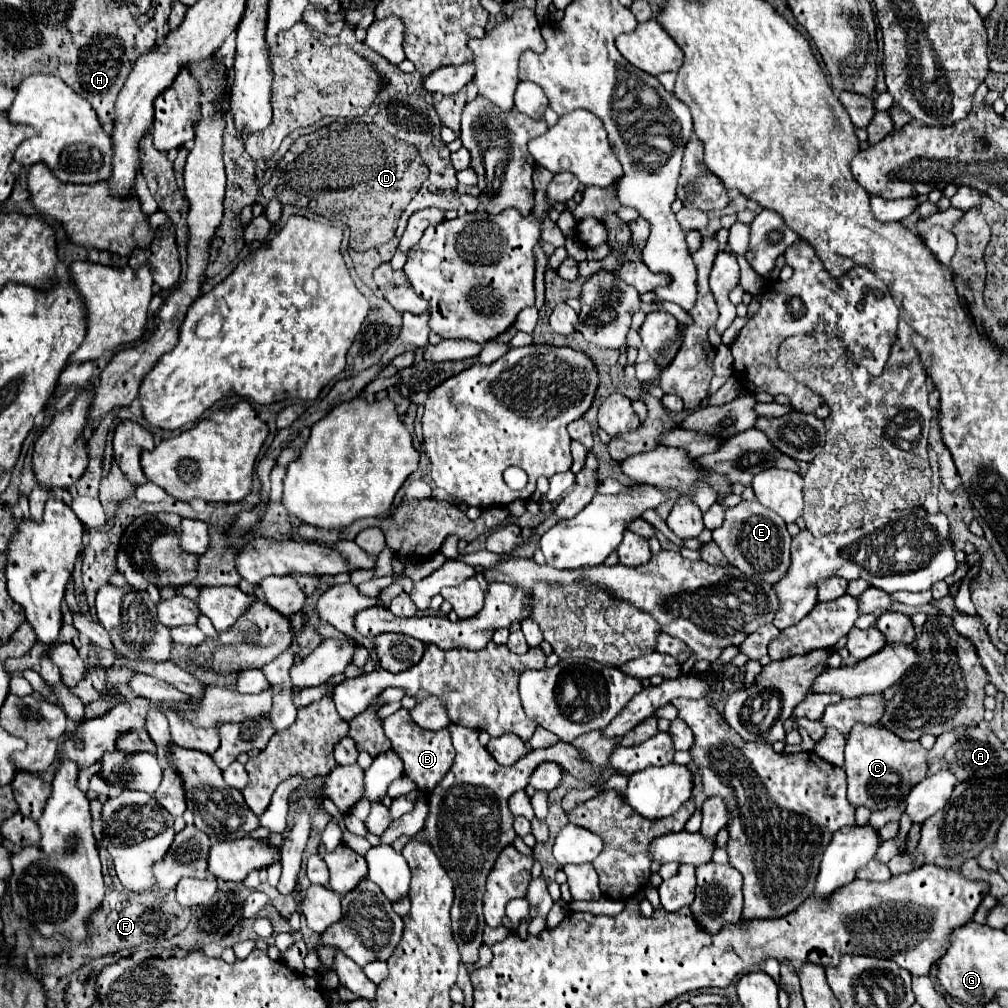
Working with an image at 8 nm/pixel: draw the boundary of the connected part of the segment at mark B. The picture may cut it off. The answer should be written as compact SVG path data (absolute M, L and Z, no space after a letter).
M399 709L397 713L389 715L383 721L383 729L385 729L385 735L391 739L395 753L405 763L405 775L417 783L419 791L423 791L423 793L433 791L437 787L439 779L443 779L443 775L447 775L447 771L451 769L451 763L455 759L455 749L451 745L449 731L447 729L439 729L439 731L421 729L417 723L411 721L411 715L407 709Z

